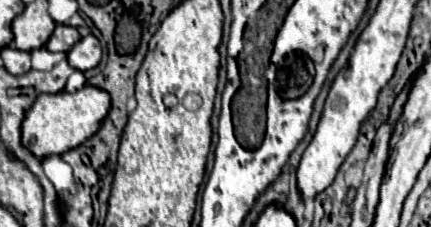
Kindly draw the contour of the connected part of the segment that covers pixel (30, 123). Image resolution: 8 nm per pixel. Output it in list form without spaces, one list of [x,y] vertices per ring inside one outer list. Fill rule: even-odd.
[[[84,85],[82,91],[60,91],[60,93],[42,93],[36,103],[26,111],[22,123],[24,145],[40,159],[50,155],[62,155],[90,139],[98,129],[110,109],[110,95],[104,89]]]

